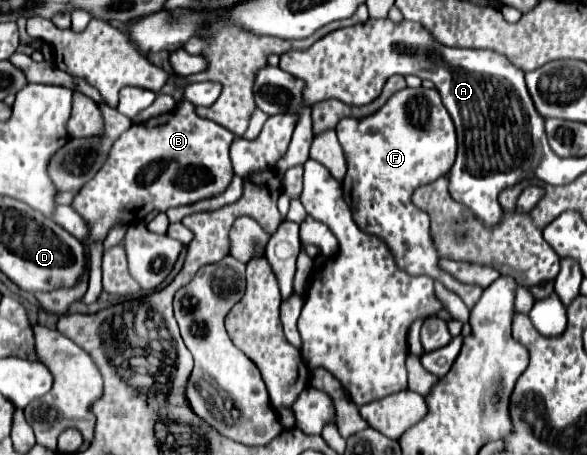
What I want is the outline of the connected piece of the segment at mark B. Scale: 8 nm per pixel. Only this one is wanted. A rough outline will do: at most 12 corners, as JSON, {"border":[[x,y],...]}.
{"border":[[179,102],[81,186],[81,242],[221,194],[235,136]]}

